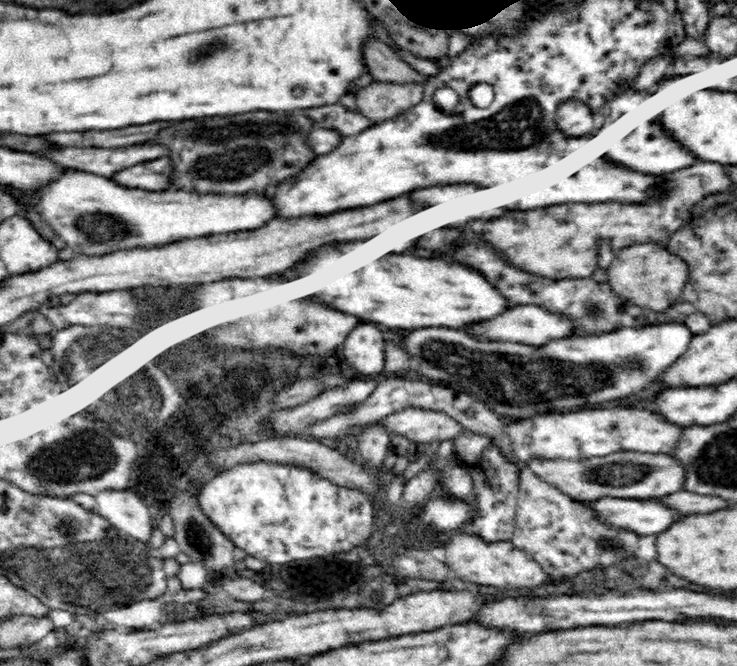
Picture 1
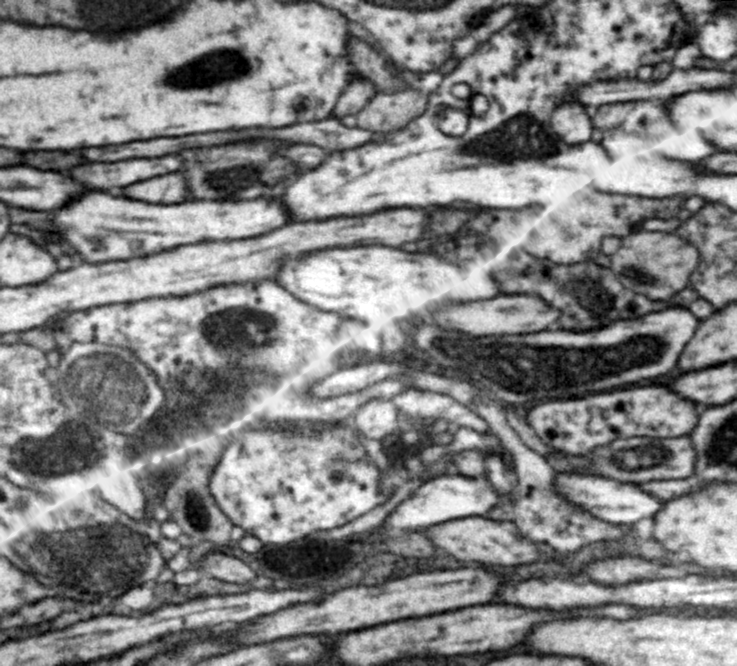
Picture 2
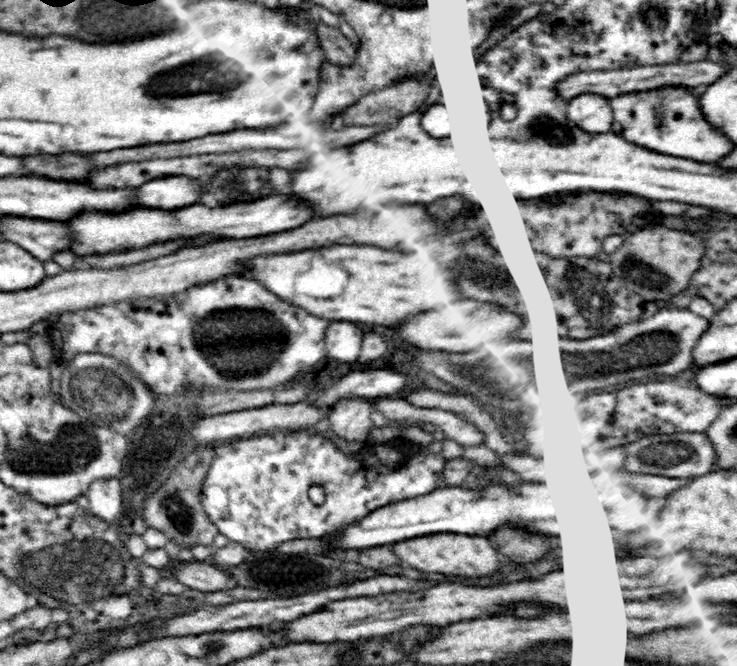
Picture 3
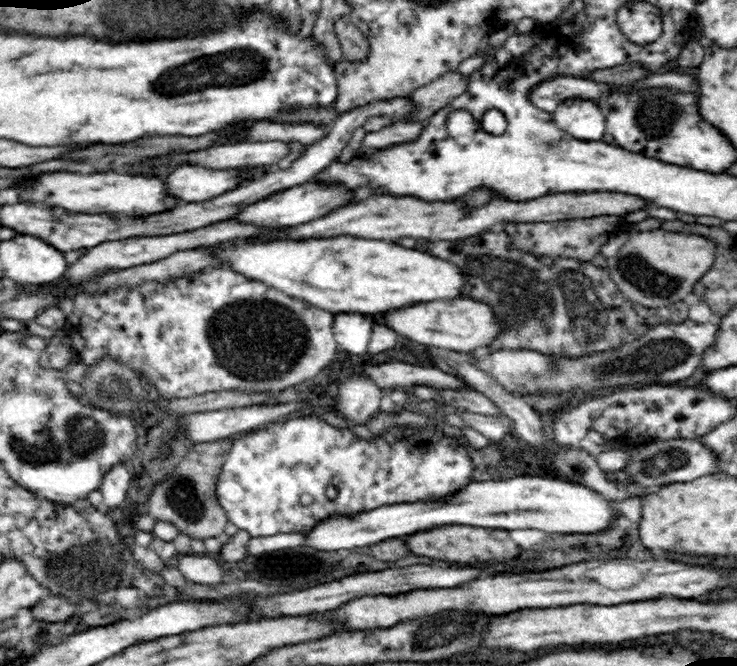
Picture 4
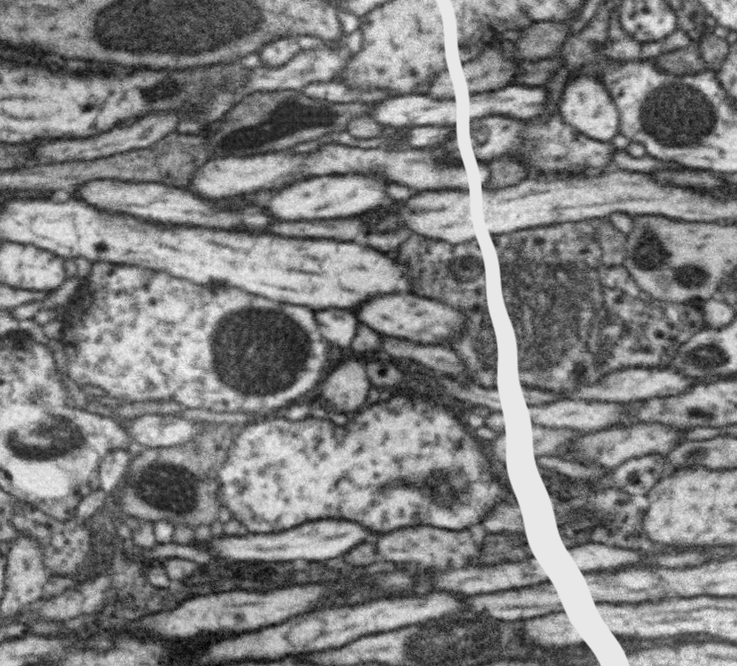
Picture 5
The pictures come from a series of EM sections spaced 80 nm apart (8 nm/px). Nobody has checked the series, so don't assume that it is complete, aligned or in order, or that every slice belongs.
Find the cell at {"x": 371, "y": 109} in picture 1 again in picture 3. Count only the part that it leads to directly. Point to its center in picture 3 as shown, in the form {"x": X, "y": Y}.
{"x": 381, "y": 109}

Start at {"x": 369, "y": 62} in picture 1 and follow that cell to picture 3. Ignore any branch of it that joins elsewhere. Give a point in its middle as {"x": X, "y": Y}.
{"x": 337, "y": 48}

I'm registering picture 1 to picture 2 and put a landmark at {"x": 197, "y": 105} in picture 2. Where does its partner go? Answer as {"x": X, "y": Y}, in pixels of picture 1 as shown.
{"x": 198, "y": 88}

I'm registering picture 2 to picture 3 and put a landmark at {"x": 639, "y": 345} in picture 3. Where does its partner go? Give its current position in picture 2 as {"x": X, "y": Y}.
{"x": 639, "y": 347}

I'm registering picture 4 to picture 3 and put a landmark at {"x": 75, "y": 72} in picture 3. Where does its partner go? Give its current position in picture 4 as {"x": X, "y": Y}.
{"x": 91, "y": 64}

